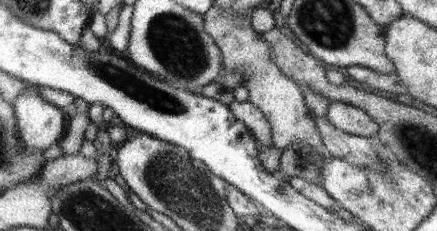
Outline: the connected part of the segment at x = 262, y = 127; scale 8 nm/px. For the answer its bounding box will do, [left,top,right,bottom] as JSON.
[229,100,272,146]

